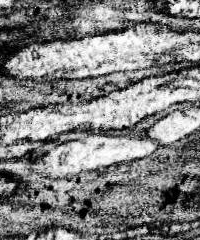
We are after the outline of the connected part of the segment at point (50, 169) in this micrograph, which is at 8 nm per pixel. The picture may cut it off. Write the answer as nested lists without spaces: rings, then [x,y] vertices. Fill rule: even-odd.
[[[92,133],[92,135],[86,135],[82,139],[66,141],[66,143],[60,143],[56,147],[52,147],[48,153],[44,153],[42,157],[38,157],[32,163],[32,173],[40,175],[44,179],[72,179],[72,177],[76,177],[76,175],[80,175],[84,171],[100,171],[100,169],[110,167],[110,165],[150,157],[156,149],[158,149],[158,145],[154,141],[150,141],[150,139],[146,139],[144,135],[132,137],[132,135]]]

